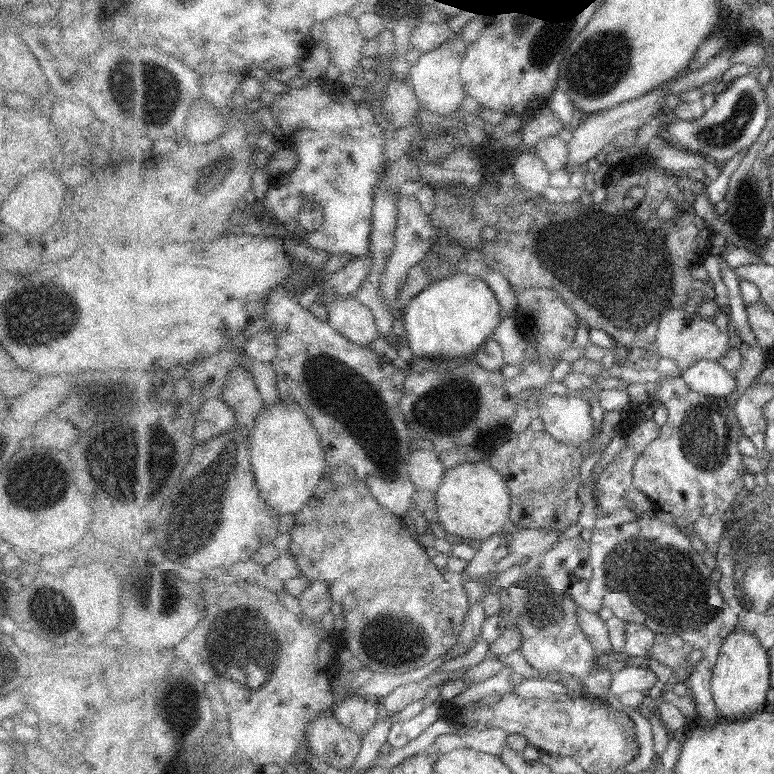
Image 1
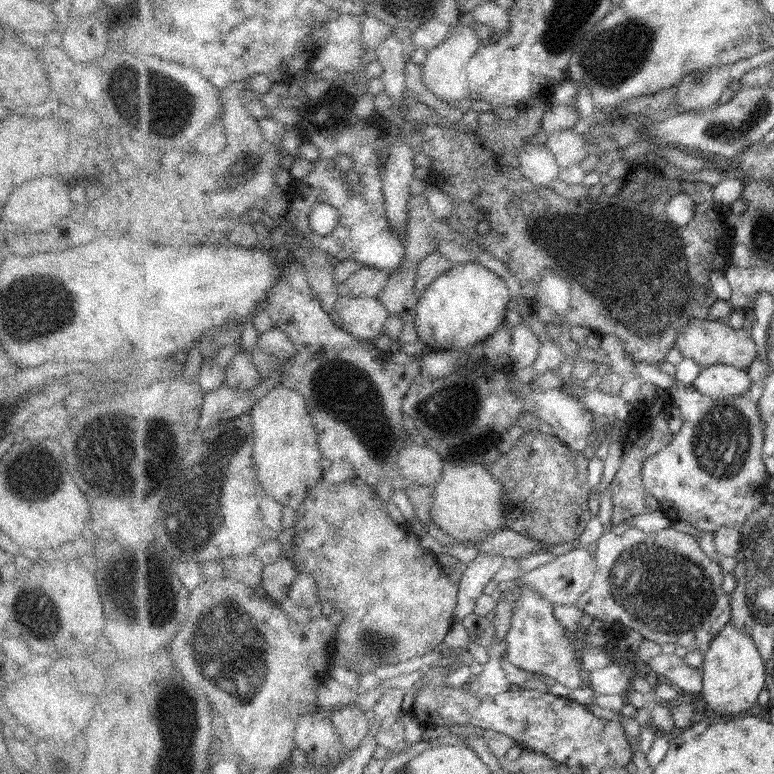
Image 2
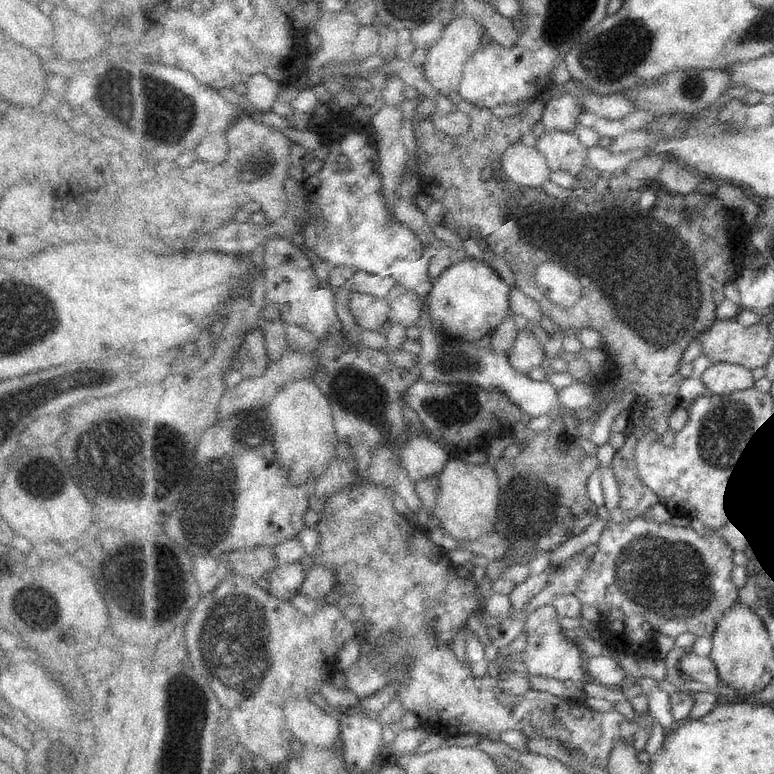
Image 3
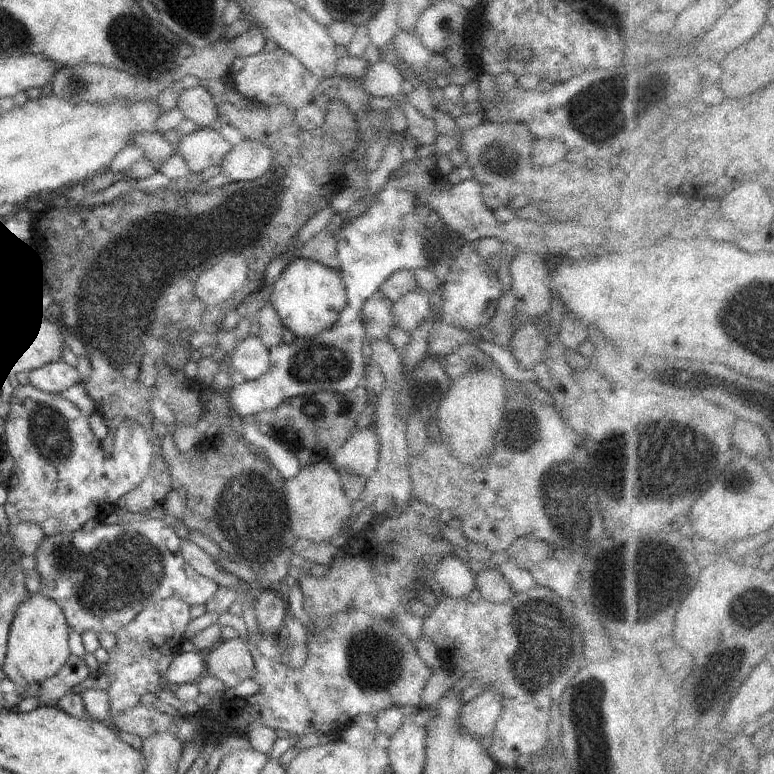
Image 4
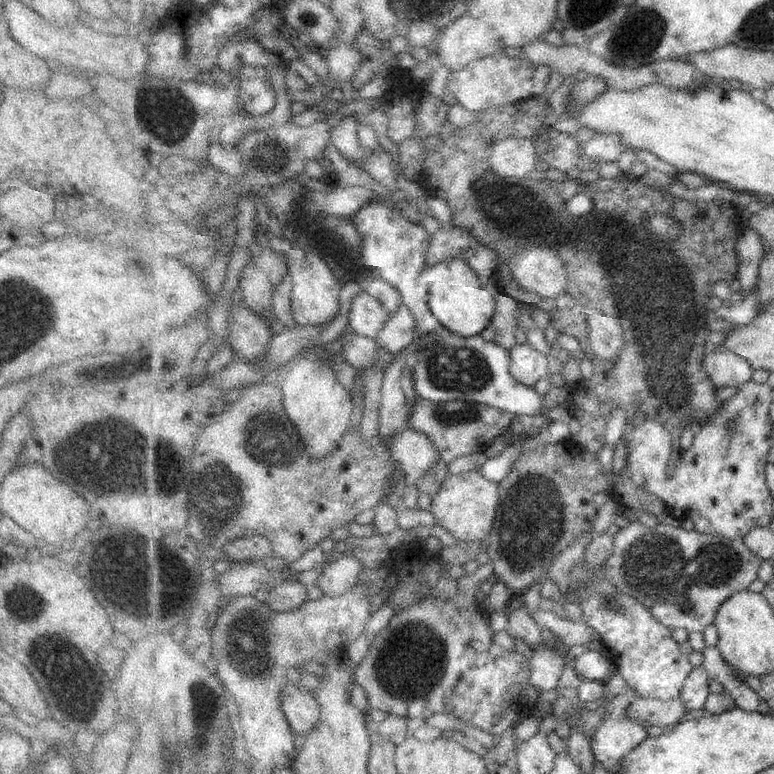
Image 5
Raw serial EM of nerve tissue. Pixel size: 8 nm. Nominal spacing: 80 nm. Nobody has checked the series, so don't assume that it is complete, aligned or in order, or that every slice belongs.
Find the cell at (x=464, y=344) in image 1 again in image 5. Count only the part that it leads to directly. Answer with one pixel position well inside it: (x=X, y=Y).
(x=463, y=298)

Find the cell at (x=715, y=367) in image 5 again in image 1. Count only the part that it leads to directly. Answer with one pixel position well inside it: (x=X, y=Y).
(x=712, y=379)

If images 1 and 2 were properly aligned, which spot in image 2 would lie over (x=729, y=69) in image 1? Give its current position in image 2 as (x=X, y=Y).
(x=745, y=64)

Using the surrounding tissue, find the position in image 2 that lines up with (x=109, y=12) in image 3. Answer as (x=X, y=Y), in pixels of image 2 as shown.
(x=116, y=7)

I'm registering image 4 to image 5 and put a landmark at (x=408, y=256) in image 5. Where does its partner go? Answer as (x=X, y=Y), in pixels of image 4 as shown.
(x=352, y=251)

